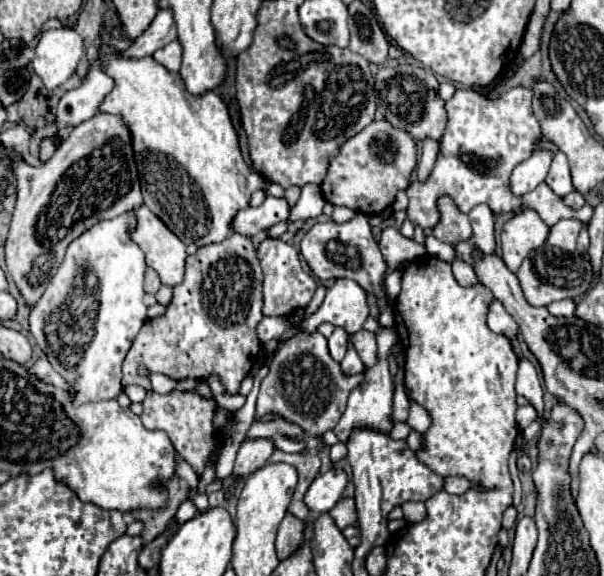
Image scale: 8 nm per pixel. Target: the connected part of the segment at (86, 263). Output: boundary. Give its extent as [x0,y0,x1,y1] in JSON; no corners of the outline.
[30,212,148,404]

